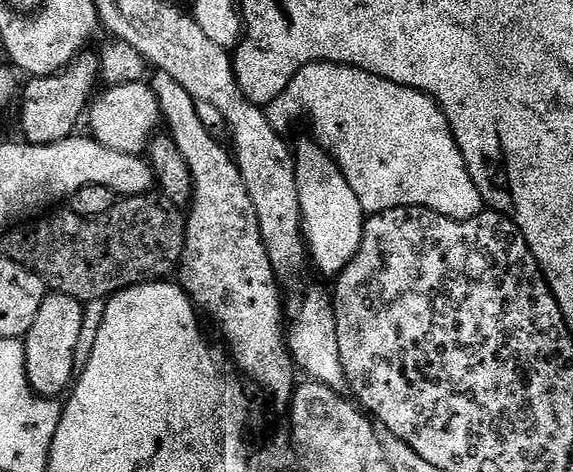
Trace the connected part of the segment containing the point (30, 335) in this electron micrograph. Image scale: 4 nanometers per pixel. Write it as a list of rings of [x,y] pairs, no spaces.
[[[47,293],[44,304],[36,316],[36,324],[32,324],[32,328],[24,335],[27,369],[31,381],[39,391],[46,394],[53,394],[52,392],[62,389],[65,391],[75,381],[76,367],[79,365],[78,345],[82,342],[82,329],[86,326],[86,314],[82,311],[83,303],[71,294],[57,293]]]

